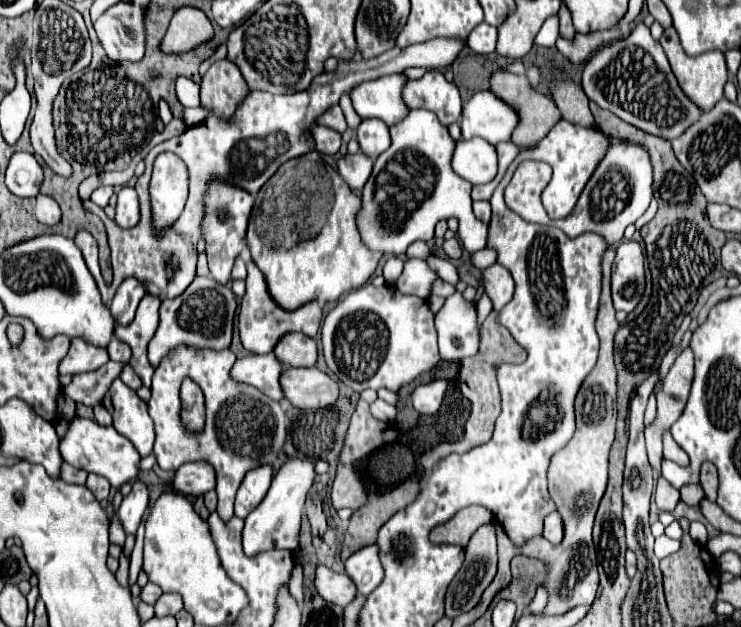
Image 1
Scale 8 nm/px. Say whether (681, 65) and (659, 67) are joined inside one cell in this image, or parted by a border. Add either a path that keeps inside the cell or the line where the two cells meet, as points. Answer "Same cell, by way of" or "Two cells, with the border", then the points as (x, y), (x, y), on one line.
Two cells, with the border (659, 40), (666, 52), (679, 86), (705, 112)

